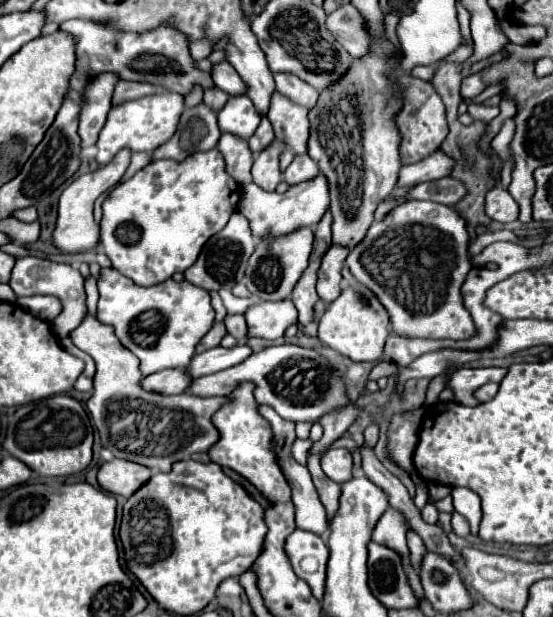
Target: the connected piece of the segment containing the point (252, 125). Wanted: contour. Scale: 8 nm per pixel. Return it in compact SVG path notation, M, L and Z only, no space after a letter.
M234 96L226 102L226 106L218 112L218 128L220 132L234 134L242 140L248 140L258 128L262 116L254 112L248 96Z

